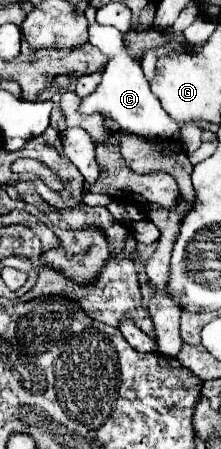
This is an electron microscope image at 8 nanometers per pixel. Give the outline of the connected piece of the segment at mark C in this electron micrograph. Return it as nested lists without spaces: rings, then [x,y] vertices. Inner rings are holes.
[[[100,23],[88,25],[88,35],[90,35],[88,41],[92,45],[96,45],[102,53],[106,53],[110,57],[110,63],[108,63],[108,69],[102,75],[102,83],[96,89],[96,93],[82,99],[80,111],[84,115],[90,115],[94,111],[102,113],[102,115],[108,115],[120,125],[122,131],[130,131],[130,133],[136,133],[140,137],[156,137],[156,139],[162,139],[162,137],[168,139],[170,135],[178,137],[180,135],[178,123],[168,119],[160,101],[156,101],[156,97],[150,93],[150,85],[144,79],[140,63],[132,61],[132,57],[126,53],[124,41],[122,41],[124,35],[118,29],[106,27],[106,25],[100,25]]]

